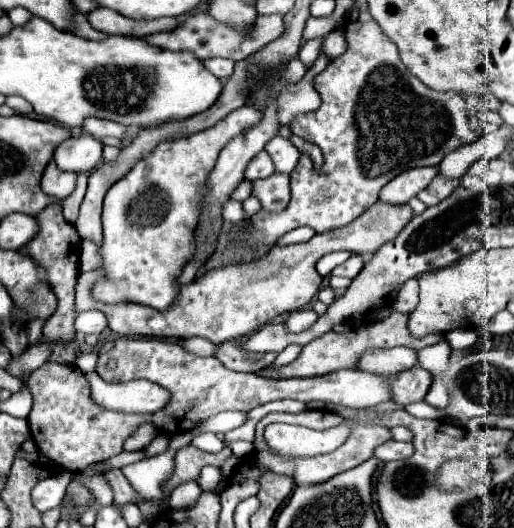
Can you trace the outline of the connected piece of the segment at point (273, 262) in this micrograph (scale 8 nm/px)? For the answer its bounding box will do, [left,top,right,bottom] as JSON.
[76,202,412,344]

